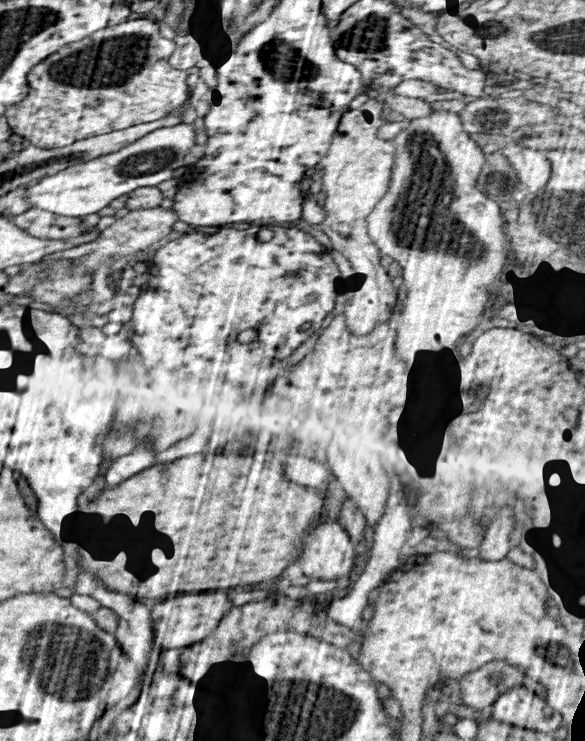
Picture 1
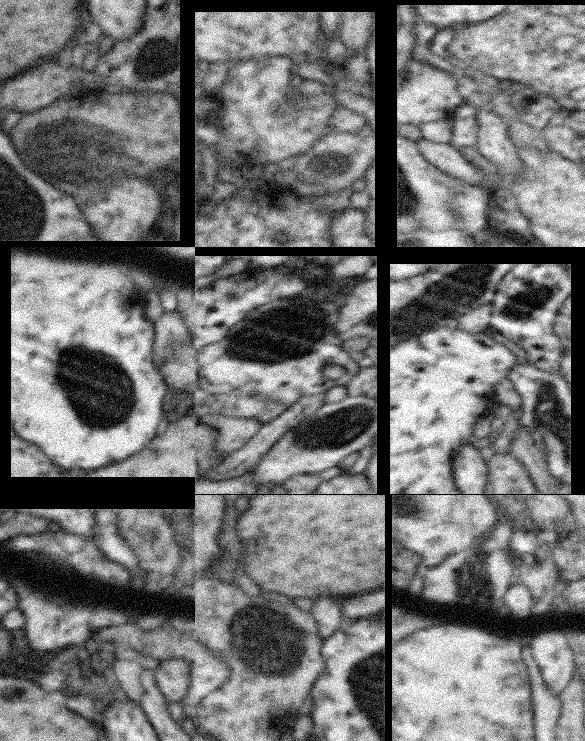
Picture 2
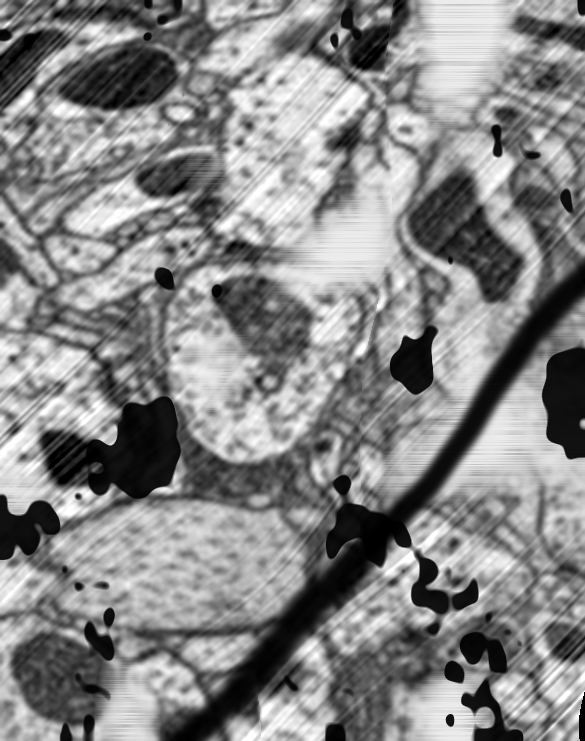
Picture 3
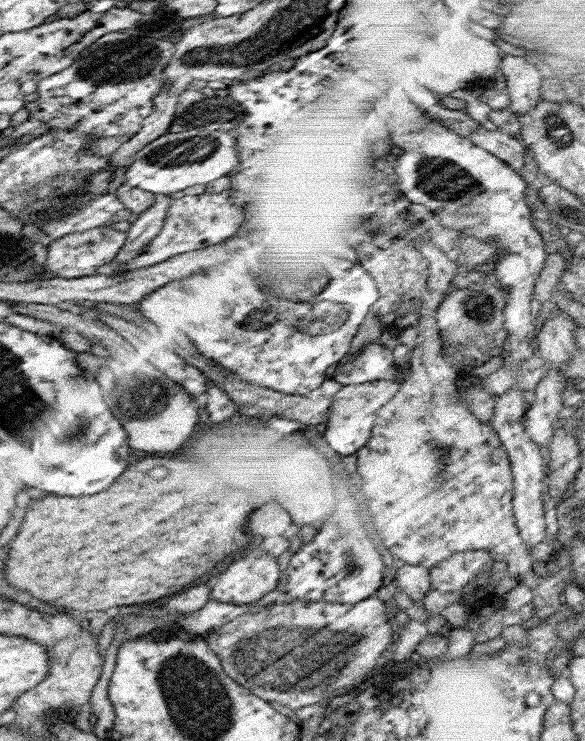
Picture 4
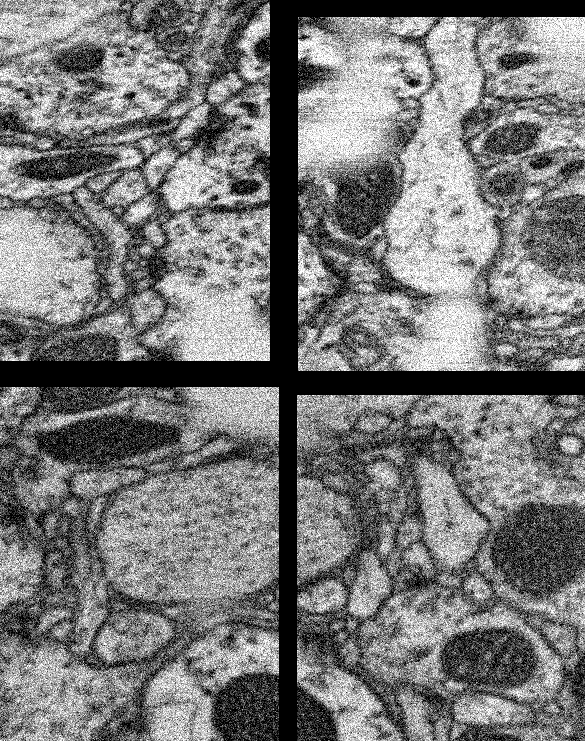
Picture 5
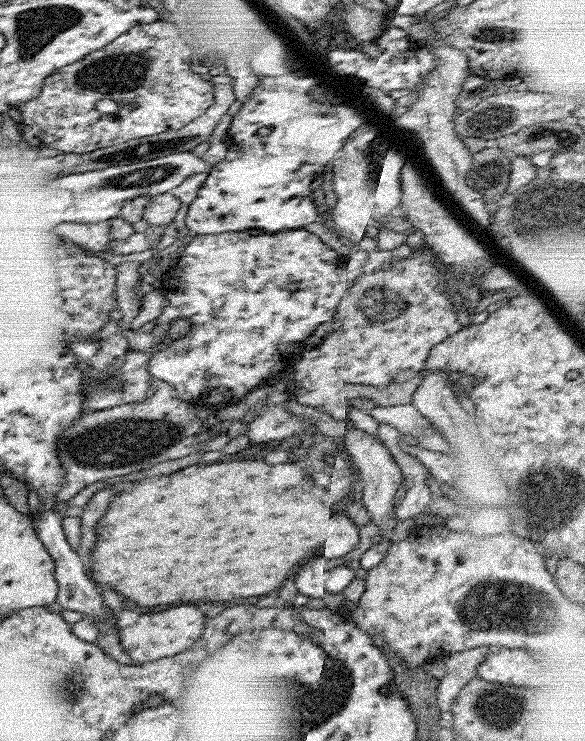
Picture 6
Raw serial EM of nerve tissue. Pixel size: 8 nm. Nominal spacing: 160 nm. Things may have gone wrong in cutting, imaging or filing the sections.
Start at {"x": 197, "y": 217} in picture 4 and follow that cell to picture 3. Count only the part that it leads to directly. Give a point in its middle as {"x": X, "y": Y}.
{"x": 164, "y": 253}

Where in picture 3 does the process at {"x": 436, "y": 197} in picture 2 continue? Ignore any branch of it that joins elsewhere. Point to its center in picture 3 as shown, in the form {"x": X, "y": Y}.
{"x": 402, "y": 124}

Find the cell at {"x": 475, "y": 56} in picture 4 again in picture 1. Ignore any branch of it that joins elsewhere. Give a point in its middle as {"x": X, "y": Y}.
{"x": 430, "y": 93}

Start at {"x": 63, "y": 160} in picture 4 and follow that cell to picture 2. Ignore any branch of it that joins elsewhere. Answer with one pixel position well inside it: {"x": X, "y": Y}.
{"x": 197, "y": 443}

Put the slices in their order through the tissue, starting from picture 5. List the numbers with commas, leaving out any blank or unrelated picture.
5, 6, 1, 3, 2, 4

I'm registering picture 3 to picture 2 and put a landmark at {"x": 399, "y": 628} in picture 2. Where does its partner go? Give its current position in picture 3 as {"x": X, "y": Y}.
{"x": 389, "y": 415}

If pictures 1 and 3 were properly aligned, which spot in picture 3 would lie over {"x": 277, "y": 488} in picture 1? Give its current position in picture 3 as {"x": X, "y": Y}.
{"x": 297, "y": 530}

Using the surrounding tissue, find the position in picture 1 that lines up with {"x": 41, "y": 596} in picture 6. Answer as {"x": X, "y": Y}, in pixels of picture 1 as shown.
{"x": 50, "y": 583}

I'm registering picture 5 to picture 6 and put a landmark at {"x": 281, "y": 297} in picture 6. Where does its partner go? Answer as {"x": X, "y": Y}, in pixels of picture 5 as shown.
{"x": 251, "y": 278}

